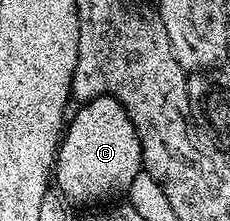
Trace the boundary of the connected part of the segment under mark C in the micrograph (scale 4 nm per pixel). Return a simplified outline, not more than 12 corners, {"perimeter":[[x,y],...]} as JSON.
{"perimeter":[[113,97],[83,102],[56,150],[69,202],[115,202],[144,160]]}

